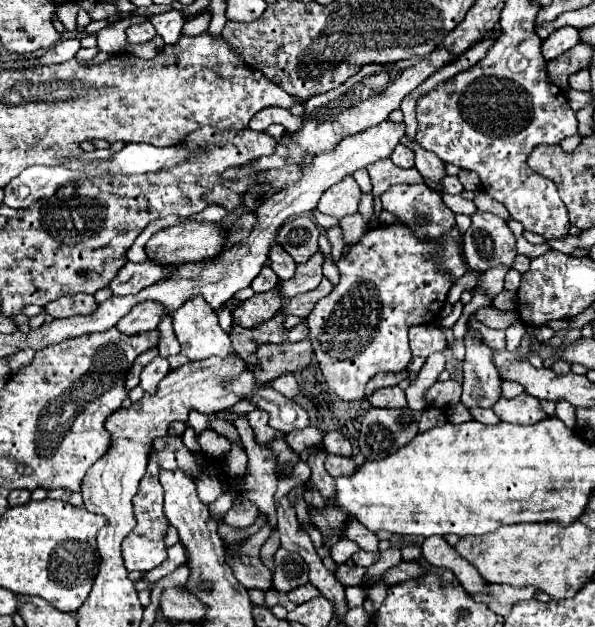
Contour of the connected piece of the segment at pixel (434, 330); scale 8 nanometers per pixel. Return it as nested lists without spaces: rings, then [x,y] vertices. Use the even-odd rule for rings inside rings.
[[[414,325],[410,327],[410,349],[412,355],[428,357],[436,351],[444,351],[446,339],[444,333],[434,325]]]

